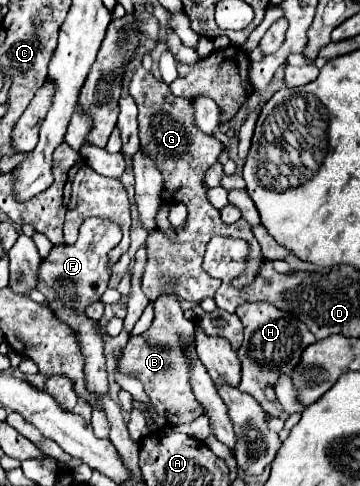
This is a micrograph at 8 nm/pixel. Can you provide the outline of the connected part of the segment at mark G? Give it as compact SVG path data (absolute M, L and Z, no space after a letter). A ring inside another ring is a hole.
M142 66L134 70L134 76L130 80L130 96L138 104L138 124L140 124L140 144L156 164L160 164L160 170L164 172L164 202L182 202L188 206L188 218L180 228L174 228L176 236L168 238L162 230L152 232L146 240L148 248L148 264L142 276L142 290L144 294L154 302L154 298L166 290L168 286L174 286L174 292L188 302L200 302L202 298L212 298L214 292L220 286L220 280L208 276L202 270L202 258L206 252L206 244L214 236L232 236L232 238L244 238L248 240L250 252L248 252L248 265L246 272L232 280L236 288L244 288L252 282L252 276L256 276L256 268L264 262L260 244L252 234L252 228L246 220L238 220L236 224L224 226L220 220L220 212L208 204L206 198L206 186L202 184L206 170L216 164L218 154L224 152L222 144L200 132L196 124L192 122L192 104L188 98L176 98L172 92L168 92L168 86L160 80L156 80L148 70Z

